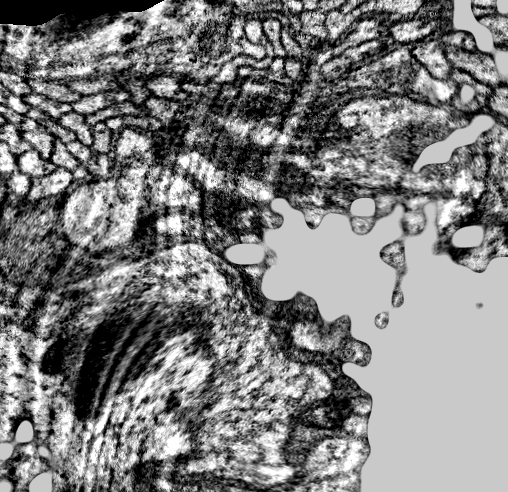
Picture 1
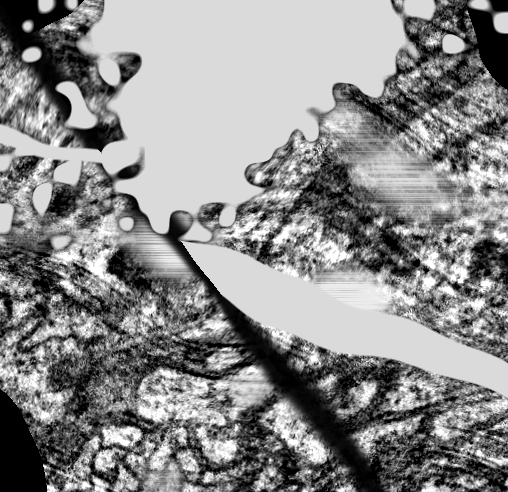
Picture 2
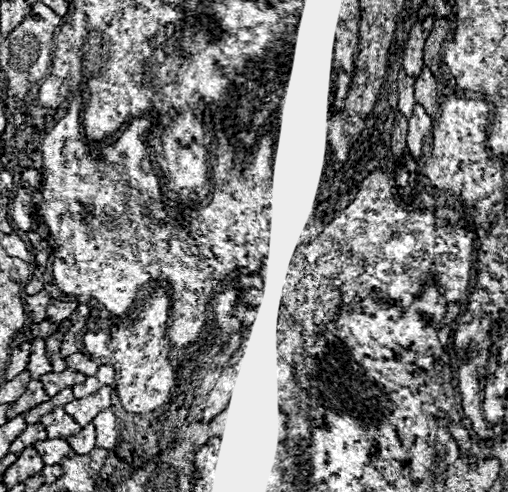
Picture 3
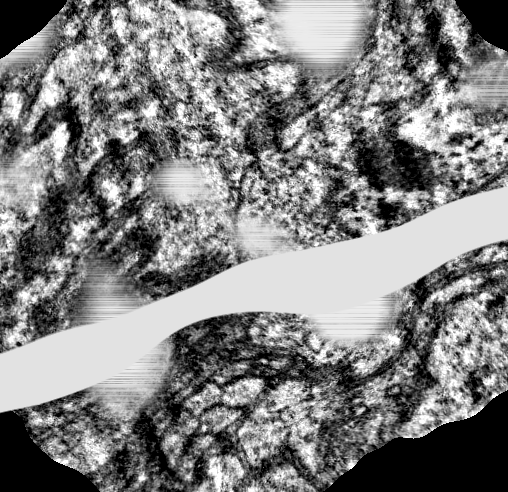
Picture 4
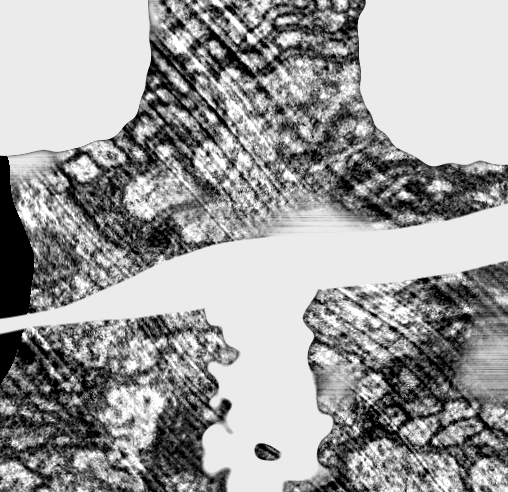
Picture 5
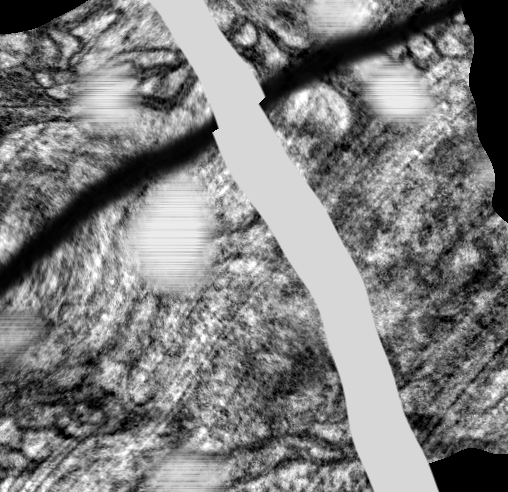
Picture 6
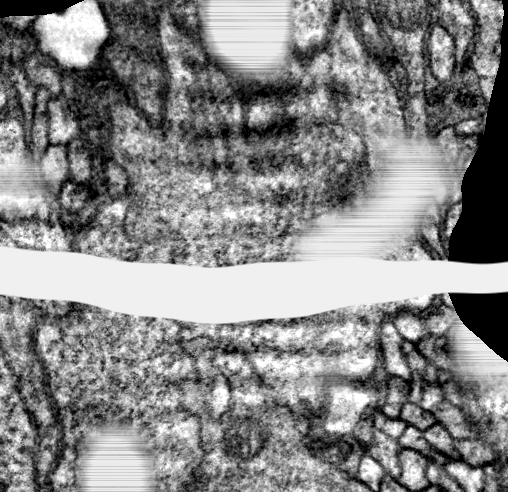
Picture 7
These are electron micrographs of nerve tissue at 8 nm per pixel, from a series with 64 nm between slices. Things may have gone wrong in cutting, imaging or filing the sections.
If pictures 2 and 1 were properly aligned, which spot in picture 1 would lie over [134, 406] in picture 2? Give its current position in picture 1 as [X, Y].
[62, 213]

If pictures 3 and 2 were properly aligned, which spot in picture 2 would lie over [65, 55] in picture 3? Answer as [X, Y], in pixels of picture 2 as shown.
[486, 407]

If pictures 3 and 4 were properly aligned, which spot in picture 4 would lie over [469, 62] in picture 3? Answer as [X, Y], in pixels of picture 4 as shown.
[222, 475]

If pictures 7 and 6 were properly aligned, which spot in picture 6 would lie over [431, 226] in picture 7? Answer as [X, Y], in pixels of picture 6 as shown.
[164, 83]

